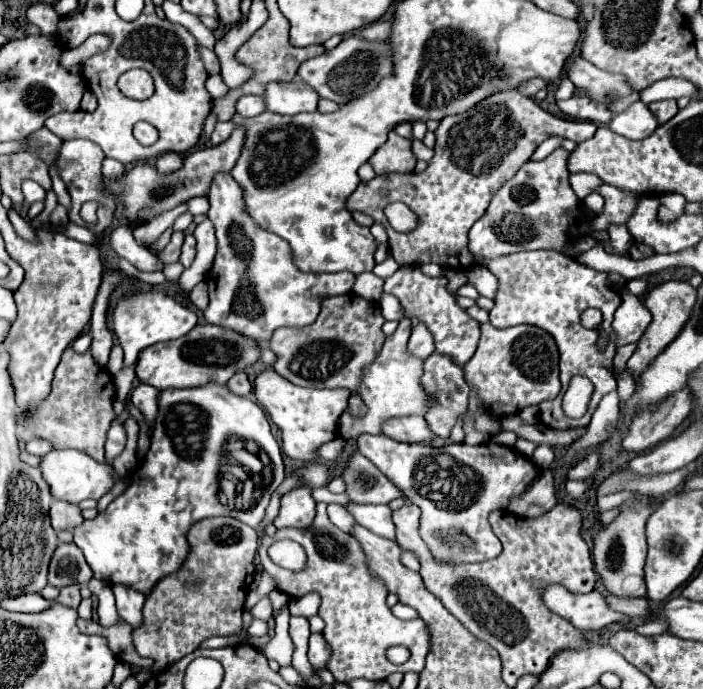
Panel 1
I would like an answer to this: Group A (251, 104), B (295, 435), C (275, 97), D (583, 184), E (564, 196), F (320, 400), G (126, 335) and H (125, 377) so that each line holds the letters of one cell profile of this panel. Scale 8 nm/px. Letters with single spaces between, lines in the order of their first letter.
A
B F
C
D
E
G
H

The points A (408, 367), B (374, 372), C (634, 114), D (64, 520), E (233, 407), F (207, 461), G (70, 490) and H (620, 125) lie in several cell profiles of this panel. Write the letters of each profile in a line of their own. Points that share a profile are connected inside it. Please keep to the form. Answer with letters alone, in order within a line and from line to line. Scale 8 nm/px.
A B
C H
D
E F
G

